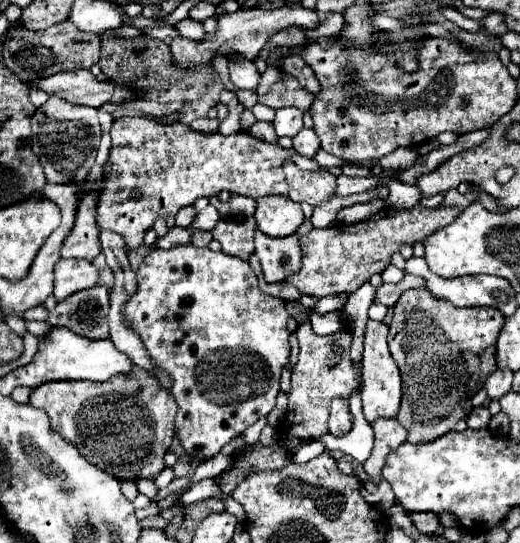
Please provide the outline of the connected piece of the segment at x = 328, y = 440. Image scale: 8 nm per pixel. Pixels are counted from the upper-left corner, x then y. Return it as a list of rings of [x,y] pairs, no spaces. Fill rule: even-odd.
[[[359,389],[357,393],[353,393],[351,397],[351,413],[355,417],[355,425],[353,429],[343,435],[343,437],[334,437],[330,433],[325,433],[320,440],[329,451],[349,451],[349,455],[353,459],[357,459],[359,463],[365,463],[365,459],[369,457],[369,447],[373,445],[373,429],[371,425],[365,421],[363,417],[363,411],[361,411],[361,395],[359,395]]]

